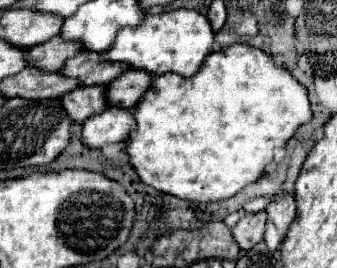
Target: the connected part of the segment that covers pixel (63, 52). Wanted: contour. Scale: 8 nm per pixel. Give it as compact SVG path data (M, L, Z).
M54 36L52 40L46 40L42 44L36 44L26 50L26 62L28 66L42 68L42 72L58 72L68 56L78 54L80 48L76 42L64 42L60 36Z

